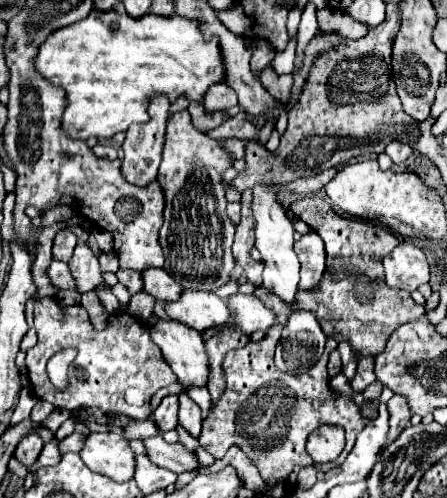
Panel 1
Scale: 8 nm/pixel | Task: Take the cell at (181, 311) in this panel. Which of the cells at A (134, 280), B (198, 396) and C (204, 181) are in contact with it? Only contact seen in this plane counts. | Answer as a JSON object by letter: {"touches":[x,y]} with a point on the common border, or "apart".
{"A":"apart","B":"apart","C":{"touches":[198,289]}}

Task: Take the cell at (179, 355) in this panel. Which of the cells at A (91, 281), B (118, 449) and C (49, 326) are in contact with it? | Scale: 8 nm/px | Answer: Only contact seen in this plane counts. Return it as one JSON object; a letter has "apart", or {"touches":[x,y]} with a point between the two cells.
{"A":"apart","B":"apart","C":{"touches":[161,352]}}

